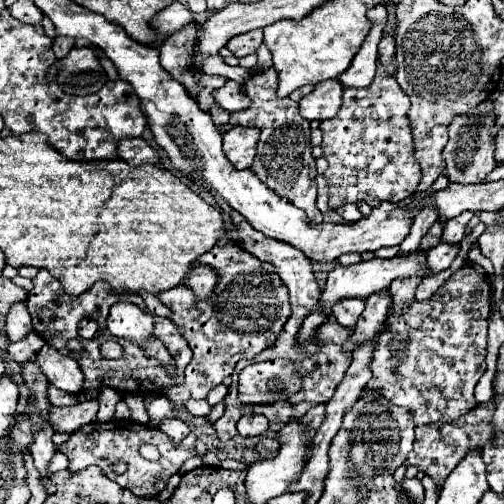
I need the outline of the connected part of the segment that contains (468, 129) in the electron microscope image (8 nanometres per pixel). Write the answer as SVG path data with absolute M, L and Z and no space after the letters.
M492 101L480 103L472 115L460 115L452 121L450 127L450 141L444 149L444 159L446 159L446 169L444 175L452 183L484 183L488 173L494 169L494 139L490 137L492 129Z

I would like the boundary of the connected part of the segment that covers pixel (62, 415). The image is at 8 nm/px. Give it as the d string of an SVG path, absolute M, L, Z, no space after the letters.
M88 399L72 407L50 407L50 423L56 431L72 433L86 423L96 421L98 399Z

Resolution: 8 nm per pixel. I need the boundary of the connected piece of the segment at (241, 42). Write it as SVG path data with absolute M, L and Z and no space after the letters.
M254 29L250 33L242 33L238 37L232 37L226 47L232 51L234 57L240 59L240 57L254 53L260 47L260 43L262 43L262 29Z

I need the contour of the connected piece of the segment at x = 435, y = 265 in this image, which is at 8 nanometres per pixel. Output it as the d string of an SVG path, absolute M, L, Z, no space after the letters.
M440 241L434 249L428 251L428 269L430 269L430 273L436 275L436 273L448 269L452 265L452 261L456 259L458 251L460 251L458 245L452 247L450 243L442 243Z

